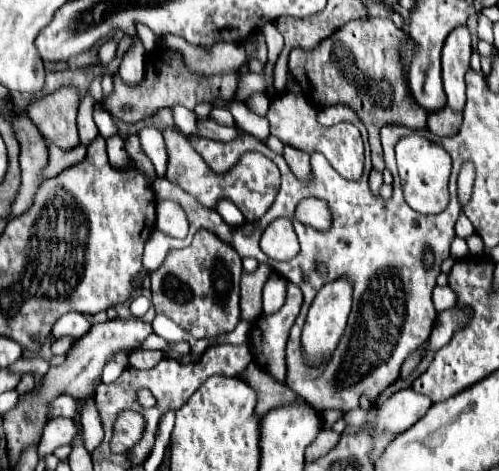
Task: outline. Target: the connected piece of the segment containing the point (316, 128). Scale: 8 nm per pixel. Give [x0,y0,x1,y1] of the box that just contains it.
[267,90,364,180]

